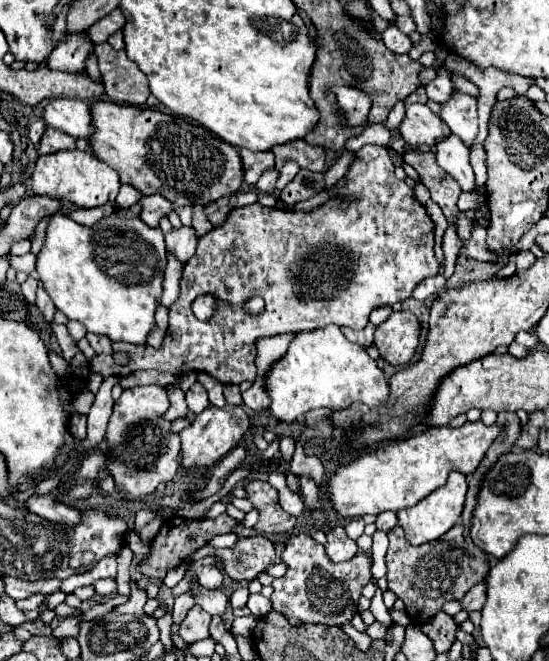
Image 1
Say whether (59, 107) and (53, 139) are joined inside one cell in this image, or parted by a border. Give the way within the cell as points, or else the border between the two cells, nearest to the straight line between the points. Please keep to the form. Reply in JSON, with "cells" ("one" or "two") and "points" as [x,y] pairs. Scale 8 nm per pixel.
{"cells":"two","points":[[47,125],[53,126],[56,130],[61,130],[64,134],[69,134],[75,139]]}

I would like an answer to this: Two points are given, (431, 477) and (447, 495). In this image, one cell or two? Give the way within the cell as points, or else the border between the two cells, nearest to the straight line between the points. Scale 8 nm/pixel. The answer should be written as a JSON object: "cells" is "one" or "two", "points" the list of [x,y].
{"cells":"two","points":[[397,513],[400,510],[404,510],[404,508],[417,506],[426,496],[432,494],[434,490],[445,486],[452,472],[461,472],[468,478]]}

